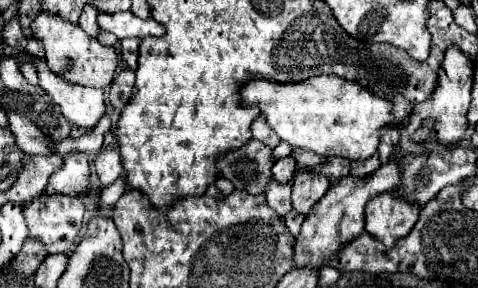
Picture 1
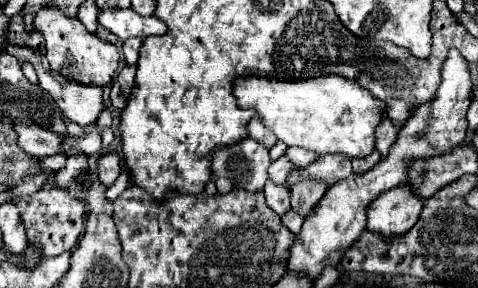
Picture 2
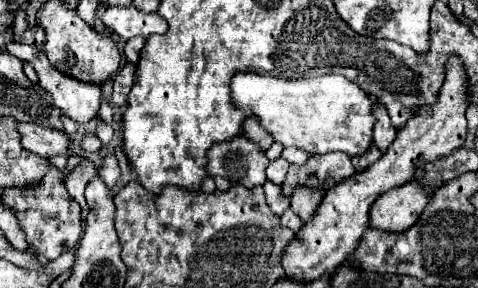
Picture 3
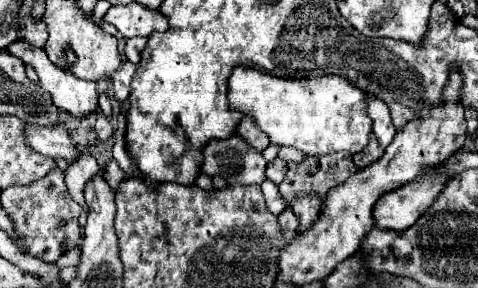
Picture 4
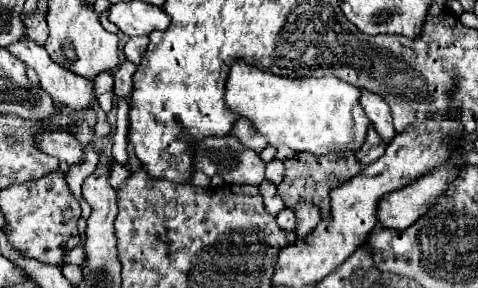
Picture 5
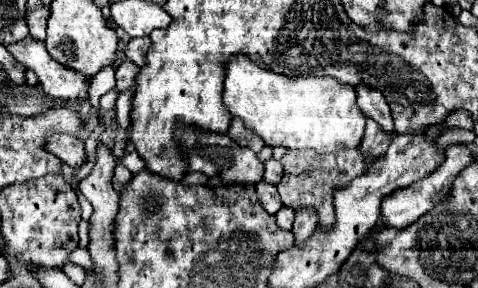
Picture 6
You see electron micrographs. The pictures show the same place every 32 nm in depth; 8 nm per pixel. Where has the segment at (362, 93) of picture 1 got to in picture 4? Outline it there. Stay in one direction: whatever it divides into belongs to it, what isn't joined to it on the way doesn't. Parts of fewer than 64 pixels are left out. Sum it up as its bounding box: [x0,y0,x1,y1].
[228,68,372,154]

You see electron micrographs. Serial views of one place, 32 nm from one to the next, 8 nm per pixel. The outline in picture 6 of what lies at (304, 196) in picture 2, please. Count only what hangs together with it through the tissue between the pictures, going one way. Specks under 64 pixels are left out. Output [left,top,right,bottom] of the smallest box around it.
[292,208,318,244]

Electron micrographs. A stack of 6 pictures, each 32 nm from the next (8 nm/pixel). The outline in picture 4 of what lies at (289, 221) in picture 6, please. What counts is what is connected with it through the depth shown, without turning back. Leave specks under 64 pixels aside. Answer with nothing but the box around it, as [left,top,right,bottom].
[278,208,298,232]

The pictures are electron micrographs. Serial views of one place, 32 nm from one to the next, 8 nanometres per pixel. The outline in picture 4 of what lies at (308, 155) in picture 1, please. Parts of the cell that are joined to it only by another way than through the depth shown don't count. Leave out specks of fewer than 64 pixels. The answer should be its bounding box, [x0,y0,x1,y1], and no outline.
[278,146,306,162]

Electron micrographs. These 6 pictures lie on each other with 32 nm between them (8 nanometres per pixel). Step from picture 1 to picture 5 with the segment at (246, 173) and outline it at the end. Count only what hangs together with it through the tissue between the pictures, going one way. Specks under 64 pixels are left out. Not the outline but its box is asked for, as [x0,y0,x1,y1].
[196,136,264,186]

